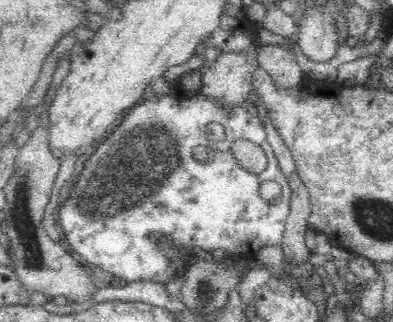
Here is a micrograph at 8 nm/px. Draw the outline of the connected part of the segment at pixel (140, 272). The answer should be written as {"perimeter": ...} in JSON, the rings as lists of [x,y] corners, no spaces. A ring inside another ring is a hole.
{"perimeter":[[[171,86],[170,92],[160,97],[150,91],[144,101],[126,111],[117,128],[109,132],[109,137],[106,135],[87,158],[81,175],[74,181],[71,195],[56,211],[62,237],[67,239],[73,253],[80,255],[85,263],[99,267],[105,278],[115,275],[128,283],[156,281],[167,284],[174,276],[171,261],[167,258],[167,251],[173,247],[182,257],[182,271],[185,272],[195,261],[195,255],[209,256],[215,249],[228,251],[234,260],[249,260],[264,247],[280,245],[290,212],[292,189],[267,141],[263,120],[262,109],[253,97],[227,110],[221,102],[208,99],[201,88],[189,91]],[[209,123],[223,125],[225,138],[222,141],[213,142],[207,138]],[[237,139],[248,139],[263,148],[268,159],[264,171],[255,174],[237,163],[229,147]],[[199,145],[212,151],[213,161],[203,164],[195,160],[193,151]],[[267,180],[281,184],[283,190],[281,201],[275,205],[260,198],[260,185]]]}

